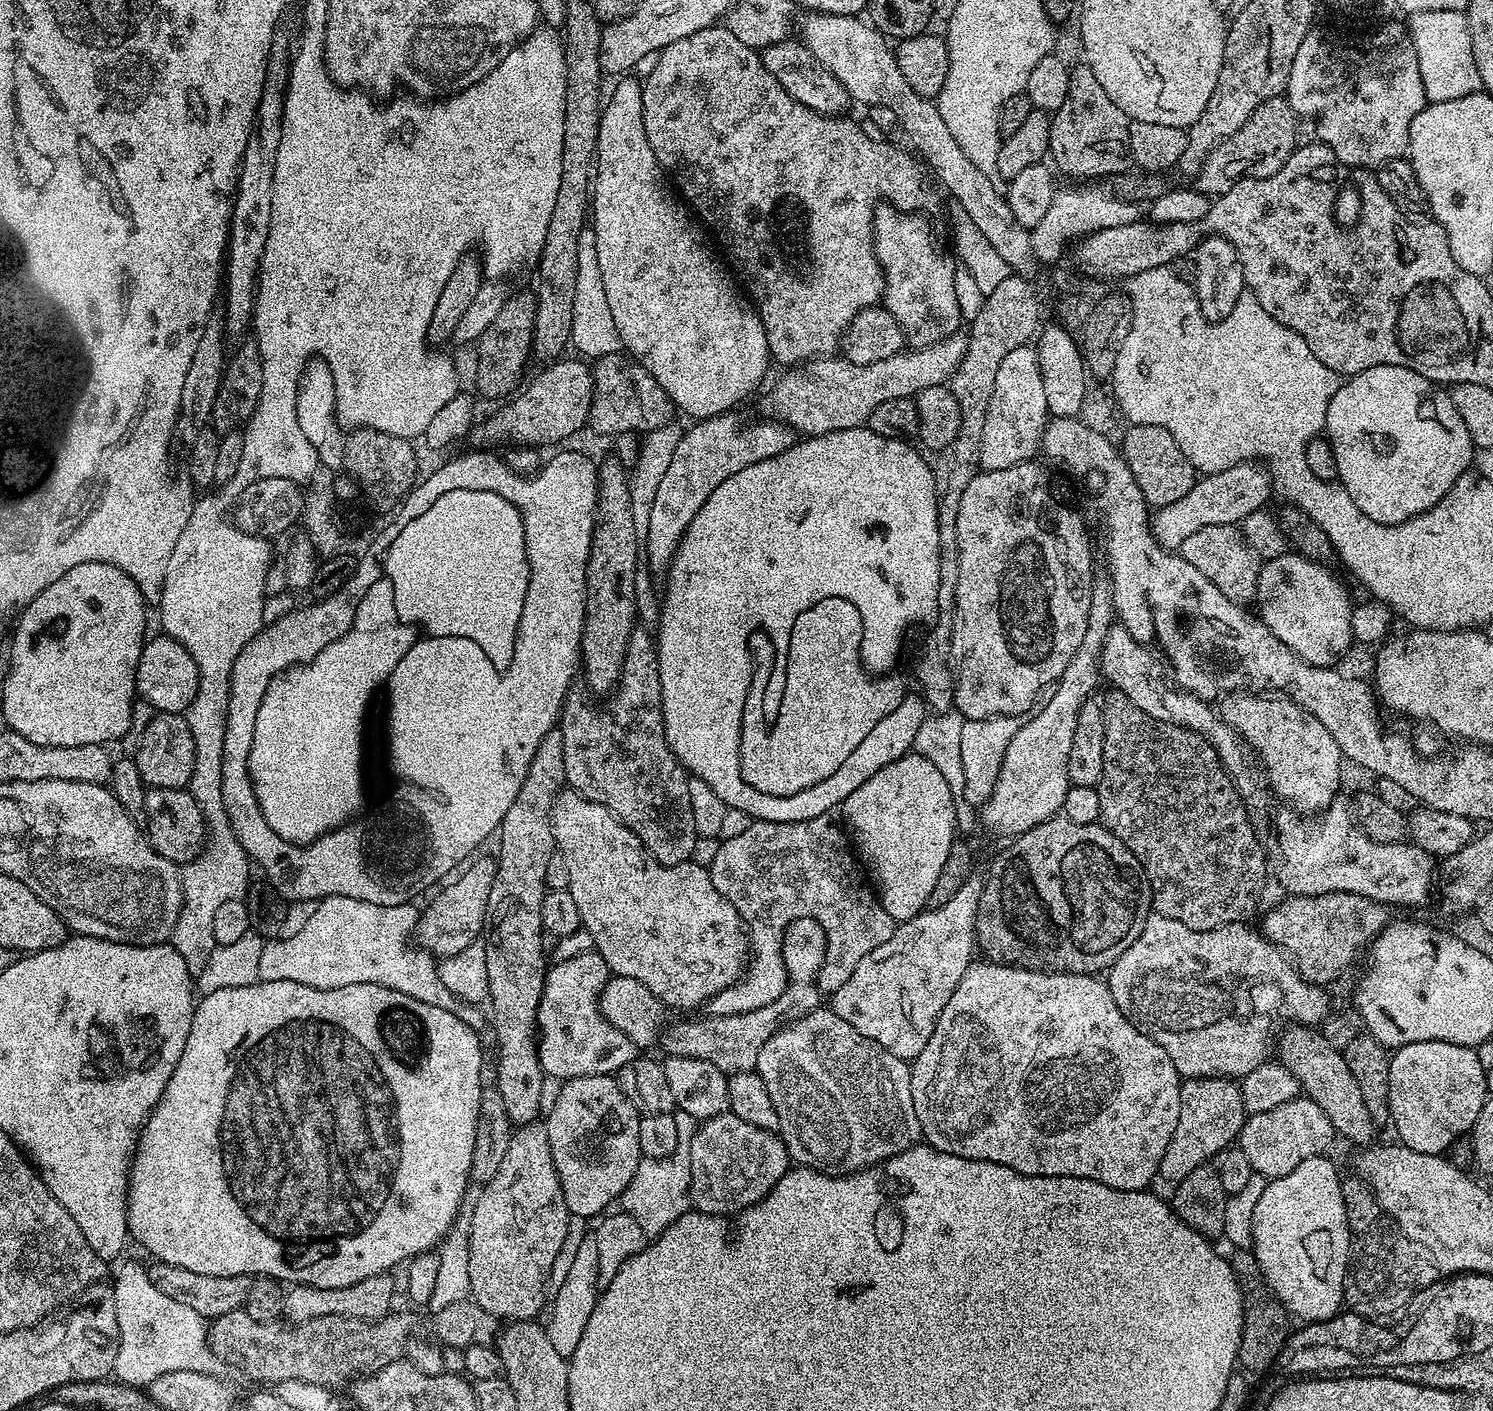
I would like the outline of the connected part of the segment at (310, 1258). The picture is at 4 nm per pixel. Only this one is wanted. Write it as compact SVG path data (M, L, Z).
M260 980L260 981L259 981L259 982L257 982L257 983L254 983L254 984L252 984L252 985L248 985L248 986L235 986L235 987L234 987L234 988L233 988L233 989L220 989L220 990L214 990L214 992L213 992L213 993L210 993L210 994L208 994L208 995L201 995L201 996L200 996L200 997L199 997L199 1000L198 1000L198 1003L197 1003L197 1004L196 1004L196 1005L195 1005L195 1008L194 1008L194 1011L193 1011L193 1013L192 1013L192 1021L191 1021L191 1022L190 1022L190 1038L186 1038L186 1046L185 1046L185 1047L184 1047L184 1049L183 1049L183 1050L182 1050L182 1058L178 1058L178 1066L174 1066L174 1074L173 1074L173 1075L172 1075L172 1077L171 1077L171 1078L170 1078L170 1082L169 1082L169 1083L168 1083L168 1085L167 1085L167 1086L166 1086L166 1090L165 1090L165 1091L164 1091L164 1093L163 1093L163 1094L162 1094L162 1098L161 1098L161 1099L160 1099L160 1100L159 1100L159 1102L157 1102L157 1103L156 1103L156 1109L154 1109L154 1111L153 1111L153 1112L151 1112L151 1114L150 1114L150 1115L149 1115L149 1116L148 1116L148 1120L147 1120L147 1122L146 1122L146 1123L145 1123L145 1124L144 1124L144 1128L143 1128L143 1130L142 1130L142 1131L140 1131L140 1143L139 1143L139 1144L137 1144L137 1146L136 1146L136 1154L135 1154L135 1157L134 1157L134 1159L133 1159L133 1162L132 1162L132 1172L131 1172L131 1174L130 1174L130 1175L129 1175L129 1176L128 1176L128 1231L129 1231L129 1233L130 1233L130 1236L131 1236L131 1239L132 1239L132 1240L133 1240L133 1241L135 1241L135 1243L136 1243L136 1240L137 1240L137 1242L138 1242L138 1243L140 1243L140 1244L141 1244L141 1246L142 1246L142 1247L144 1247L144 1248L145 1248L145 1250L146 1250L146 1251L148 1251L148 1252L153 1252L153 1254L154 1254L154 1255L156 1255L156 1257L155 1257L155 1259L156 1259L156 1260L157 1260L157 1261L159 1261L159 1263L162 1263L162 1264L173 1264L173 1265L174 1265L174 1266L182 1266L182 1270L194 1270L194 1274L214 1274L214 1275L215 1275L215 1276L251 1276L251 1277L253 1277L253 1278L267 1278L267 1279L270 1279L270 1280L275 1280L275 1281L277 1281L277 1282L285 1282L285 1281L284 1281L284 1280L288 1280L288 1281L287 1281L287 1283L288 1283L288 1284L289 1284L289 1285L293 1285L293 1284L300 1284L300 1282L301 1282L301 1280L302 1280L302 1278L310 1278L310 1282L312 1282L312 1283L313 1283L313 1284L342 1284L342 1285L343 1285L343 1286L354 1286L354 1282L358 1282L358 1281L359 1281L359 1280L361 1280L361 1279L362 1279L362 1278L370 1278L370 1277L371 1277L371 1276L377 1276L377 1275L378 1275L378 1274L382 1274L382 1273L383 1273L383 1272L386 1272L386 1273L391 1273L391 1272L392 1272L392 1271L393 1271L393 1269L392 1269L392 1267L394 1267L394 1266L395 1266L395 1264L400 1264L400 1263L401 1263L401 1265L403 1265L403 1264L404 1264L404 1263L405 1263L405 1262L408 1262L408 1261L410 1261L410 1260L411 1260L411 1259L412 1259L412 1257L414 1257L414 1256L418 1256L418 1255L422 1255L422 1254L423 1254L423 1253L424 1253L424 1252L431 1252L431 1251L433 1251L433 1249L435 1249L435 1248L436 1248L436 1247L437 1247L437 1245L439 1245L439 1244L440 1244L440 1243L441 1243L441 1241L443 1241L443 1239L444 1239L444 1237L445 1237L445 1236L446 1236L446 1235L447 1235L447 1233L448 1233L448 1232L449 1232L449 1231L450 1231L450 1230L451 1230L451 1228L452 1228L452 1226L453 1226L453 1224L454 1224L454 1222L455 1222L455 1218L456 1218L456 1216L457 1216L457 1214L459 1214L459 1206L460 1206L460 1203L461 1203L461 1202L462 1202L462 1200L463 1200L463 1194L464 1194L464 1192L465 1192L465 1190L467 1190L467 1188L468 1188L468 1186L469 1186L469 1185L470 1185L470 1177L471 1177L471 1175L472 1175L472 1159L473 1159L473 1158L474 1158L474 1138L475 1138L475 1137L476 1137L476 1131L477 1131L477 1130L478 1130L478 1110L479 1110L479 1109L480 1109L480 1089L481 1089L481 1087L482 1087L482 1081L480 1081L480 1075L482 1075L482 1074L483 1074L483 1072L484 1072L484 1052L483 1052L483 1050L482 1050L482 1049L480 1049L480 1040L479 1040L479 1038L478 1038L478 1037L476 1037L476 1036L479 1036L479 1035L478 1035L478 1032L477 1032L477 1029L474 1029L474 1028L471 1028L471 1027L470 1027L470 1026L466 1026L466 1025L465 1025L465 1024L463 1024L463 1023L462 1023L462 1022L461 1022L461 1021L460 1021L460 1020L459 1020L459 1019L458 1019L458 1018L454 1018L454 1014L450 1014L450 1010L442 1010L442 1006L426 1006L426 1002L418 1002L418 998L410 998L410 997L409 997L409 996L407 996L407 995L406 995L406 994L402 994L402 993L401 993L401 992L399 992L399 991L398 991L398 990L390 990L390 989L389 989L389 988L387 988L387 987L386 987L386 986L378 986L378 985L377 985L377 984L355 984L355 985L354 985L354 986L338 986L338 987L337 987L337 988L315 988L315 987L314 987L314 986L306 986L306 985L305 985L305 984L303 984L303 983L302 983L302 982L266 982L266 981L265 981L265 980Z

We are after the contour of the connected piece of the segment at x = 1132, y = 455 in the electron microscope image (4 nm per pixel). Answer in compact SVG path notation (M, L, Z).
M1132 424L1124 436L1122 451L1124 460L1130 466L1130 474L1134 474L1134 482L1138 482L1138 490L1142 490L1142 498L1153 509L1170 506L1170 502L1178 502L1196 485L1198 473L1196 467L1182 454L1178 442L1170 438L1170 430L1162 430L1162 426L1149 424Z

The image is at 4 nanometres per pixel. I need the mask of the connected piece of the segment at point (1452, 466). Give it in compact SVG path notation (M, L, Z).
M1370 366L1370 370L1362 370L1362 374L1347 377L1341 383L1340 388L1330 398L1330 406L1326 410L1326 439L1332 445L1334 458L1338 462L1338 480L1344 485L1344 489L1354 498L1354 506L1366 514L1366 518L1374 518L1374 522L1379 524L1401 524L1410 519L1411 516L1422 514L1430 510L1458 482L1458 478L1463 472L1469 471L1474 464L1474 445L1470 438L1470 430L1466 430L1466 422L1462 422L1462 414L1454 410L1454 402L1451 395L1441 385L1435 384L1433 380L1428 380L1422 374L1410 370L1406 366Z

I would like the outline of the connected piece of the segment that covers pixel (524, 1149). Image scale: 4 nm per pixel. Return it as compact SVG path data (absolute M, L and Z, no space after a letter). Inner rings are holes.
M533 1122L530 1124L521 1124L513 1131L510 1138L510 1147L506 1149L506 1159L502 1161L502 1166L490 1182L483 1185L481 1197L474 1209L473 1225L470 1227L469 1240L469 1270L470 1270L470 1292L471 1299L476 1302L482 1309L496 1316L504 1322L515 1322L518 1320L536 1320L539 1312L546 1308L546 1298L549 1295L548 1279L552 1276L552 1267L556 1264L556 1259L560 1256L560 1251L564 1248L564 1243L568 1240L568 1220L570 1213L566 1206L566 1198L562 1194L562 1186L558 1182L558 1170L554 1166L554 1152L550 1150L550 1134L548 1125L544 1122Z

